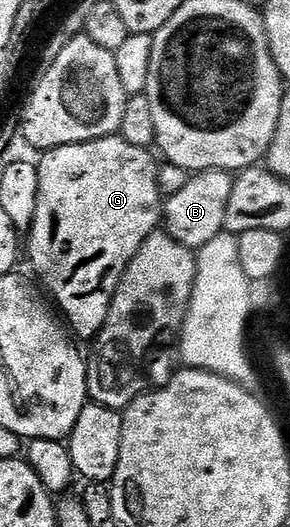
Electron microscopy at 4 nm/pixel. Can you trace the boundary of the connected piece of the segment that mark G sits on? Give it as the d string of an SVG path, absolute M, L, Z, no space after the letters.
M112 136L58 146L38 160L39 191L36 212L25 238L25 254L31 257L31 266L39 273L40 280L51 289L54 305L61 314L63 309L62 317L76 339L91 340L102 332L125 268L143 241L156 233L155 225L158 222L160 225L161 195L157 184L160 163L150 153L148 147L135 147L122 136Z

